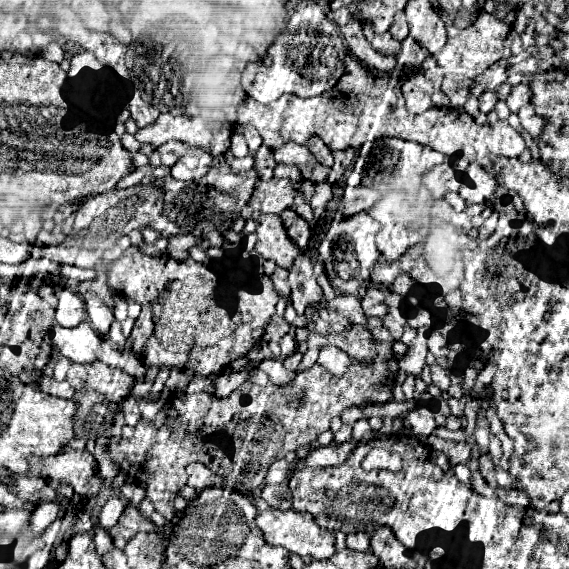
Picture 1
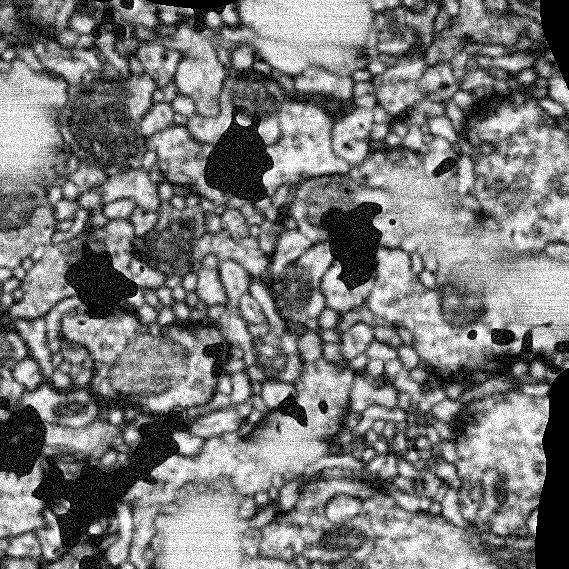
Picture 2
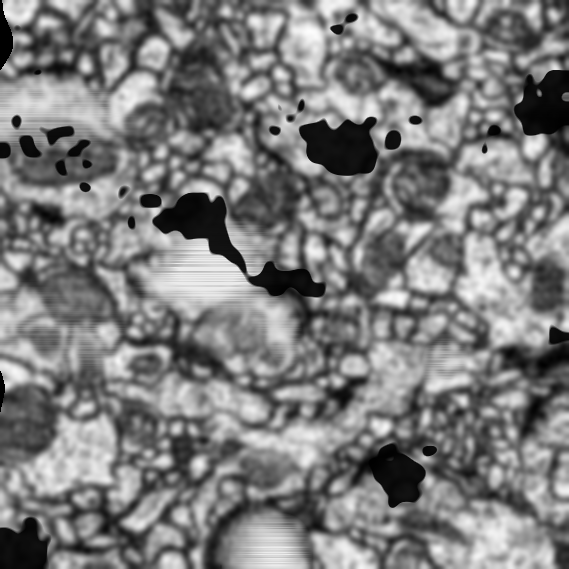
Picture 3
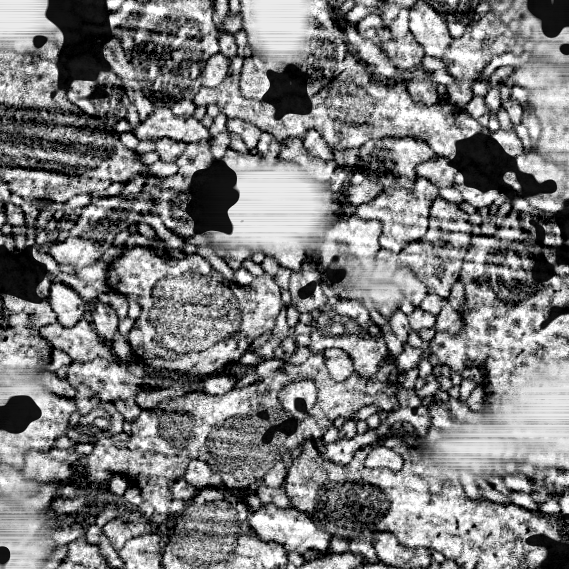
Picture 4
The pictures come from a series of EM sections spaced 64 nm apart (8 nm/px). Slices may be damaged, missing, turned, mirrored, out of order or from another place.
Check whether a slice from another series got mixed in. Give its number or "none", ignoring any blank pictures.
none

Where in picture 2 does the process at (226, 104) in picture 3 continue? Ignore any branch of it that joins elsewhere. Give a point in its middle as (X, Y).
(106, 133)

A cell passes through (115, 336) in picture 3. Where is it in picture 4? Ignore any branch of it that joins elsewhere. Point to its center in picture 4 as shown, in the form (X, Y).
(65, 301)

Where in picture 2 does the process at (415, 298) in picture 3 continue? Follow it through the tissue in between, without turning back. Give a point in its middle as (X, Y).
(329, 319)

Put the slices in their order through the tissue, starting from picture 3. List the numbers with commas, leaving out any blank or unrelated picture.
3, 2, 1, 4

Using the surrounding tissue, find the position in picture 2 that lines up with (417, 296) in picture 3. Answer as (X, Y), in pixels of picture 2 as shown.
(335, 316)

